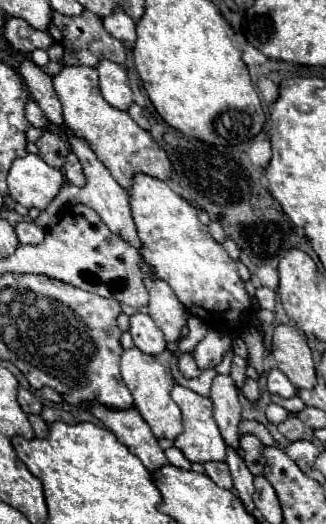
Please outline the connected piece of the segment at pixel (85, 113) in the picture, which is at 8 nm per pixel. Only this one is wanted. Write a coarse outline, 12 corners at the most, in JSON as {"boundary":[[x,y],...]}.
{"boundary":[[64,66],[54,90],[64,122],[86,138],[114,180],[168,180],[170,154],[126,110],[98,74]]}

